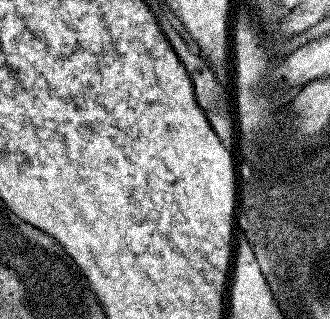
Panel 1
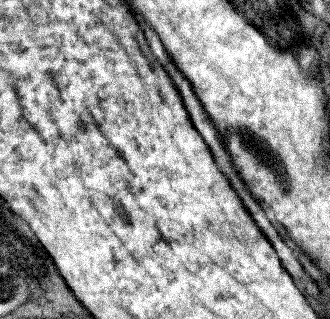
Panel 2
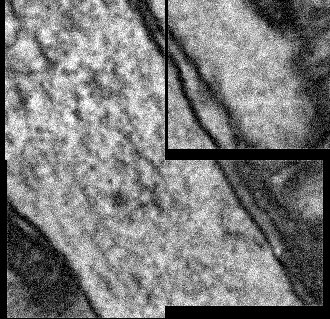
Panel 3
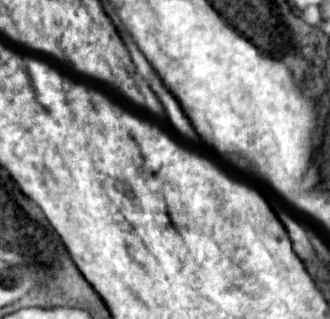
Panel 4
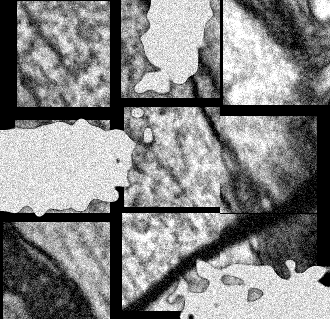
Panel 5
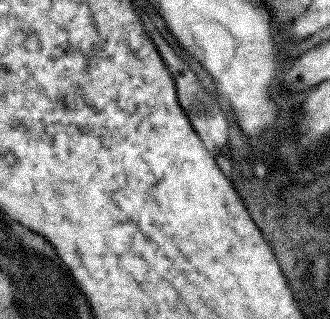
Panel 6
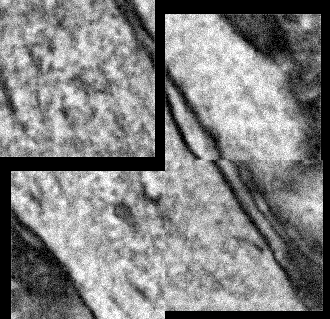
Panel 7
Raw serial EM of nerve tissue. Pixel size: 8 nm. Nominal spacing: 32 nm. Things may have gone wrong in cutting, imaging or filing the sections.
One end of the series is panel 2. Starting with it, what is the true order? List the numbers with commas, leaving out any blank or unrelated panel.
2, 4, 7, 3, 5, 1, 6

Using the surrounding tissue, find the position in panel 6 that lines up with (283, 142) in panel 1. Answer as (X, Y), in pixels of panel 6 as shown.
(297, 141)

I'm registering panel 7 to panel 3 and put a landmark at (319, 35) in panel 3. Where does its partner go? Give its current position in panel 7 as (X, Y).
(306, 59)

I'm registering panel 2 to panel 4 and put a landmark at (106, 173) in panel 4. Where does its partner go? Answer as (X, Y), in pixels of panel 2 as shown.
(95, 189)

